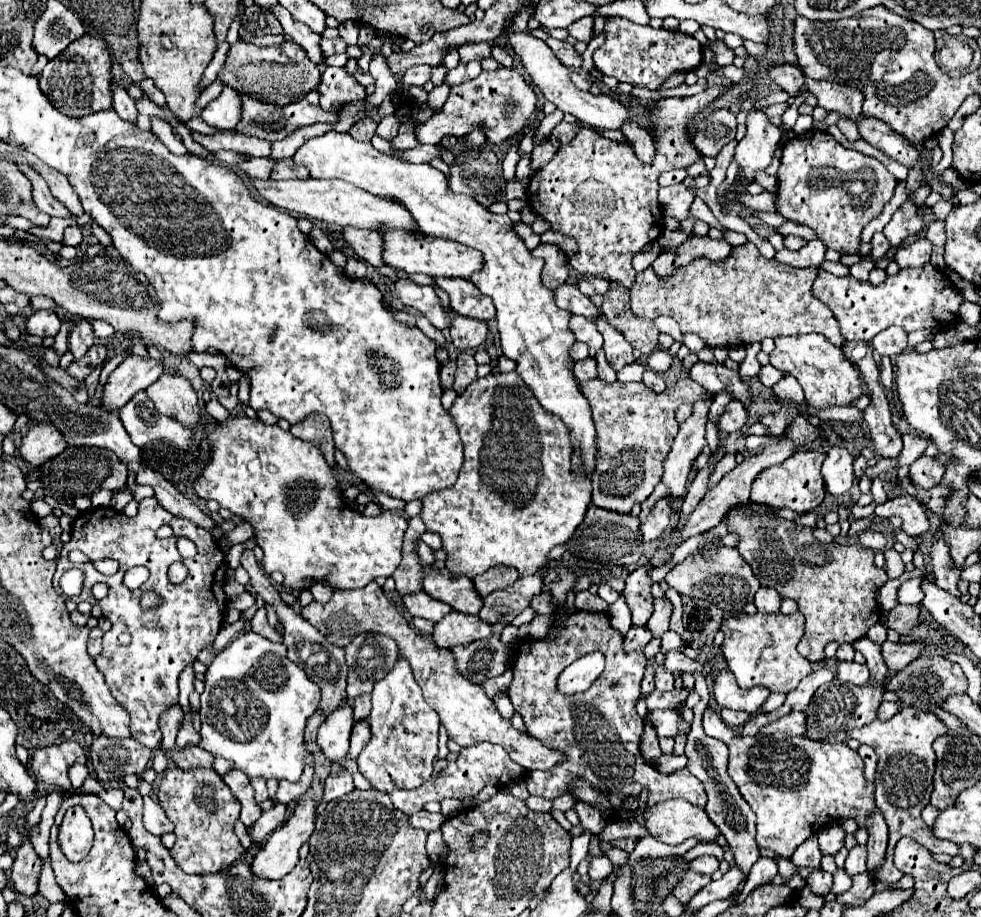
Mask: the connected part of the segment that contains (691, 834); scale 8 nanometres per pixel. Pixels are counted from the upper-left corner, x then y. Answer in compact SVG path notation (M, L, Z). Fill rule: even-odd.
M669 800L653 808L645 808L643 818L647 830L659 842L669 846L679 846L689 838L697 838L703 844L715 844L715 840L721 836L705 810L691 806L685 800Z

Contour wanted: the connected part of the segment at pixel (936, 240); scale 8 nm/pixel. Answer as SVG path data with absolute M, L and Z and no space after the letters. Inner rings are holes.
M933 220L927 228L925 234L935 246L945 246L945 222L943 220Z

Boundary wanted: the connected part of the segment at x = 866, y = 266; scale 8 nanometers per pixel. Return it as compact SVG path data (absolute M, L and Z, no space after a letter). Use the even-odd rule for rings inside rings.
M865 258L861 264L851 266L851 276L857 278L857 280L861 280L861 282L867 282L867 274L871 272L871 268L873 268L873 260Z

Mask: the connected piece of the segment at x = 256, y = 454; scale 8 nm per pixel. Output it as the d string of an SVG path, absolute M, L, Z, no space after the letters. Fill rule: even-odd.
M233 416L227 424L211 424L205 420L197 428L197 440L213 442L213 454L201 476L195 480L197 496L203 500L217 500L221 508L243 516L255 528L257 544L263 550L261 568L267 574L281 572L285 586L301 590L305 578L327 582L337 590L363 588L379 576L391 576L401 562L401 544L407 530L407 520L397 512L383 512L383 516L363 516L345 504L337 488L333 470L313 442L295 438L277 424L269 426L247 416Z

